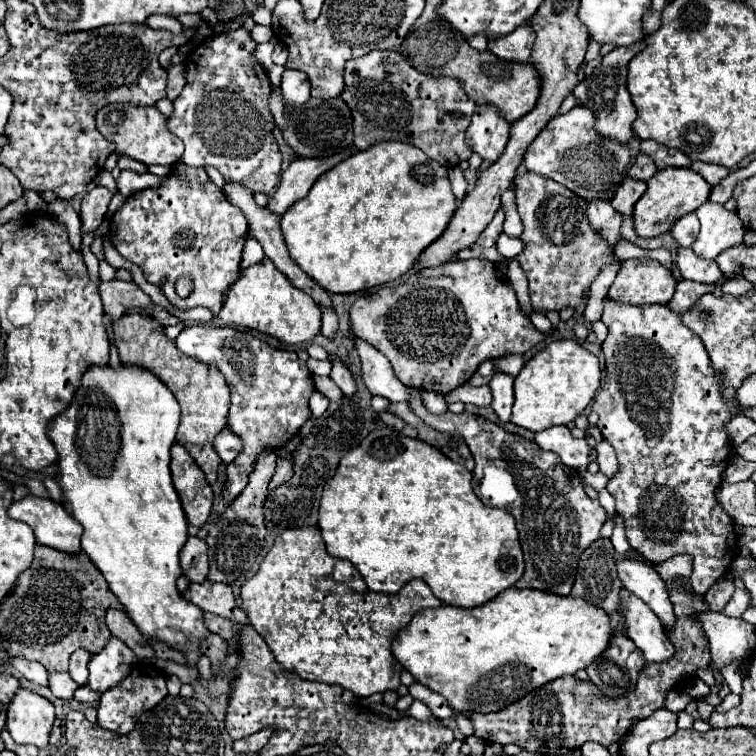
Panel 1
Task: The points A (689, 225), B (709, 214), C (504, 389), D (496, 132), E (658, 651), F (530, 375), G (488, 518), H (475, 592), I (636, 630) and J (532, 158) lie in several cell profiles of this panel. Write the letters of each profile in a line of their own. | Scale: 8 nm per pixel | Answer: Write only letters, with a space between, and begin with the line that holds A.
A
B
C
D
E I
F
G H
J

